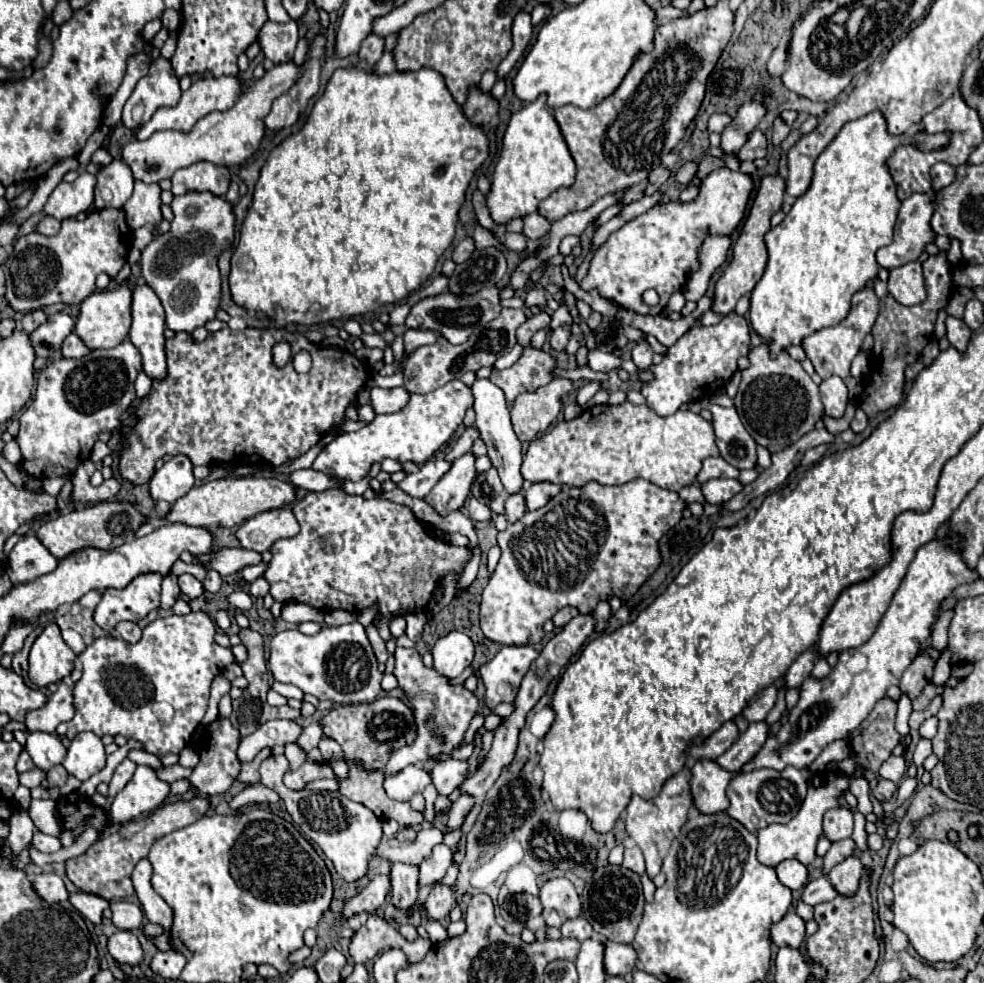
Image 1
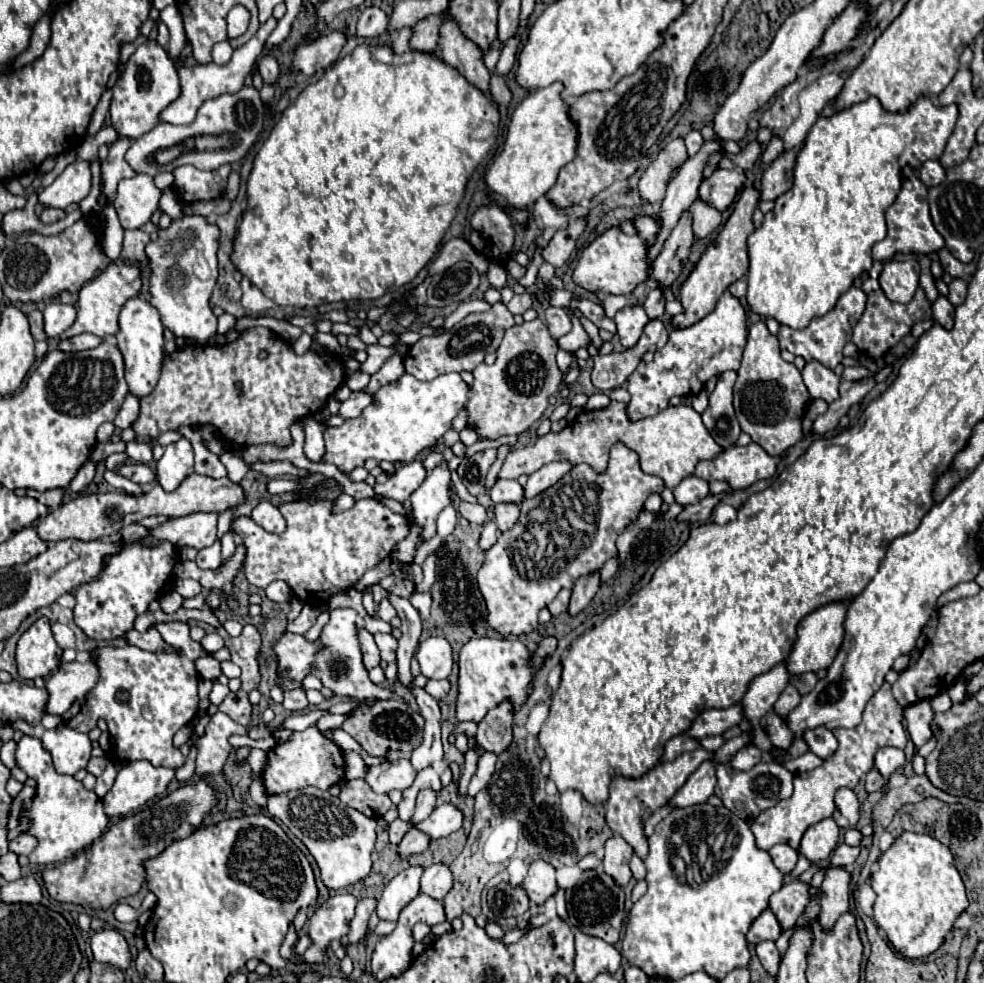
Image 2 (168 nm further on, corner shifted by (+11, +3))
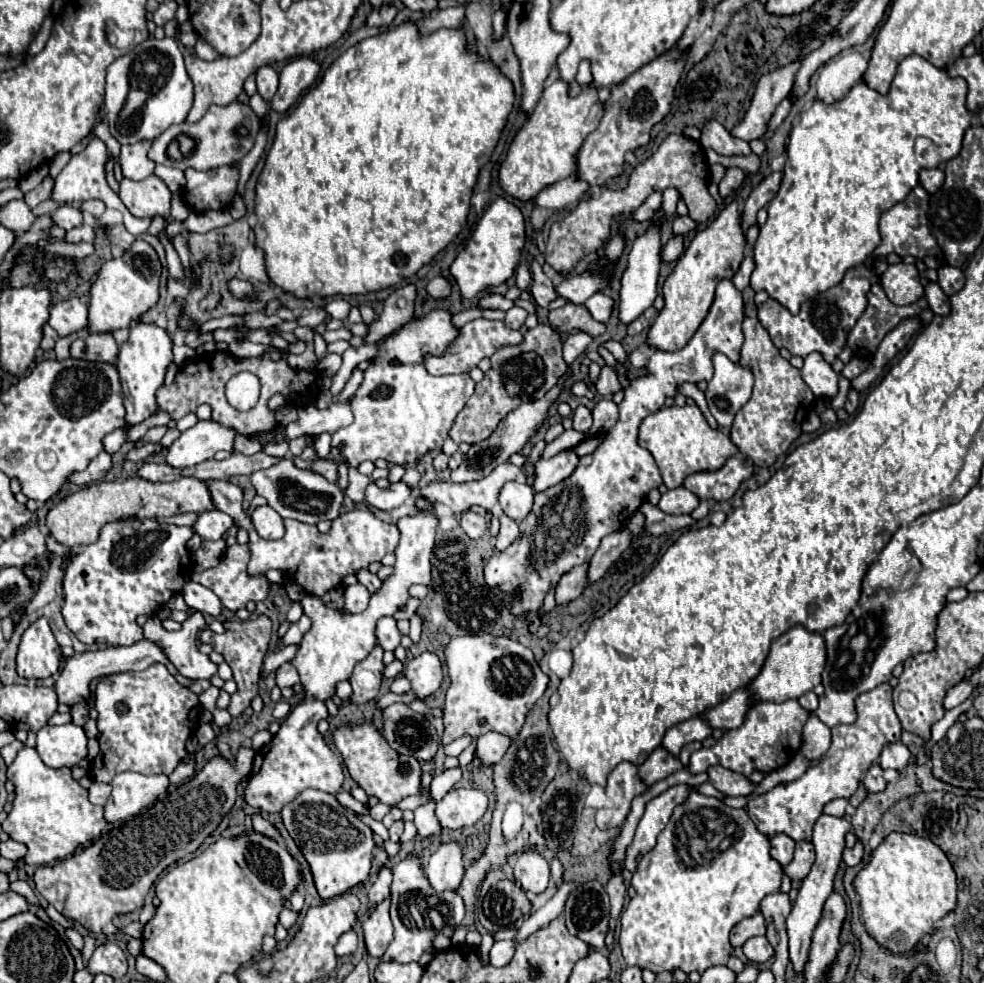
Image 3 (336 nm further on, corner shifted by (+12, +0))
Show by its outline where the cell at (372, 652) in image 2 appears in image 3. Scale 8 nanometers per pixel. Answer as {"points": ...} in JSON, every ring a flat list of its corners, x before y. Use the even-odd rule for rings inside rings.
{"points":[[375,645,375,649,367,655,367,659,363,659,361,663,357,663,357,667,353,669,351,675,351,687,353,687,353,697,349,701,345,701,345,705,349,703,367,703,371,699,375,699,375,695,379,693,381,687,381,679,383,679,383,649,379,645]]}

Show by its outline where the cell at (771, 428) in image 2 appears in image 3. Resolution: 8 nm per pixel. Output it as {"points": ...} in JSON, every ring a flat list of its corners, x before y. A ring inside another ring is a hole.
{"points":[[745,317,743,335,745,343,741,347,739,363,753,369,755,385,751,399,735,415,731,427,731,439,737,443,743,455,749,455,755,461,755,465,769,467,801,435,801,423,805,419,807,407,815,403,815,395,801,379,801,371,779,355,779,349,773,345,769,333,757,319]]}

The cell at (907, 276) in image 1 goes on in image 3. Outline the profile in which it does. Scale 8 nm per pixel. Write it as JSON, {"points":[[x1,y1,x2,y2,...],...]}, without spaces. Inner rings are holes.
{"points":[[889,265,881,275,881,287,895,305,911,305,923,297,923,285,915,265]]}

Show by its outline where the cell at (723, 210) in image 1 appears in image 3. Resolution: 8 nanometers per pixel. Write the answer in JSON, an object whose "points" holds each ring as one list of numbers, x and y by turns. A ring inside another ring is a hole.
{"points":[[727,169,723,181,719,183,719,193,721,193,721,197,729,197,731,193,735,193,735,191,741,187,743,179,745,179,745,173,743,173,741,169]]}

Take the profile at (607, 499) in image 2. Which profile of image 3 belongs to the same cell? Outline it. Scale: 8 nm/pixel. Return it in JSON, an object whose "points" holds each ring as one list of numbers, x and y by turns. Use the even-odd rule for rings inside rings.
{"points":[[721,279,709,315,695,331,687,347,673,353,653,351,649,355,649,375,633,379,625,389,625,399,619,405,619,421,605,433,597,451,583,455,571,477,535,493,531,513,519,523,521,535,505,551,495,553,485,565,485,581,489,587,499,587,505,593,521,593,521,597,513,603,513,615,519,617,525,611,541,609,549,587,557,585,559,577,571,567,587,563,597,551,601,539,621,529,641,507,647,493,663,483,653,455,637,443,639,425,647,415,659,411,667,397,677,395,679,383,709,381,713,377,711,355,715,351,725,353,737,363,741,351,741,323,741,291,733,287,731,279]]}

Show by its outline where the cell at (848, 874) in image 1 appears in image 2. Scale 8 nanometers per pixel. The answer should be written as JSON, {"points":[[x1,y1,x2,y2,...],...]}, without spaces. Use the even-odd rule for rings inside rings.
{"points":[[838,866,826,868,824,882,822,882,822,910,818,920,824,928,832,928,840,914,848,912,850,906,850,882,852,876]]}

